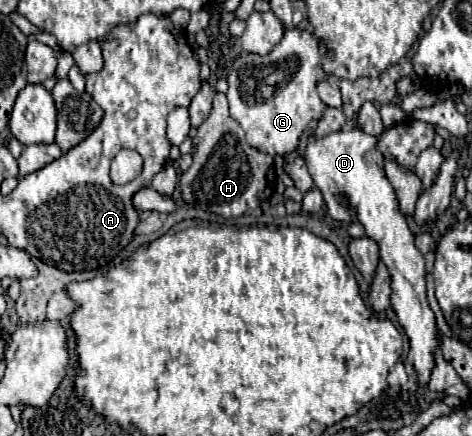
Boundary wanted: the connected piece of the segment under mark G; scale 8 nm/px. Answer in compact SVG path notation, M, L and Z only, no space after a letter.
M286 30L282 40L266 56L242 52L228 70L228 104L232 118L246 134L246 142L266 154L288 154L298 148L300 136L308 128L310 120L320 120L324 114L324 102L318 96L316 86L328 80L322 68L324 52L322 42L308 30Z

